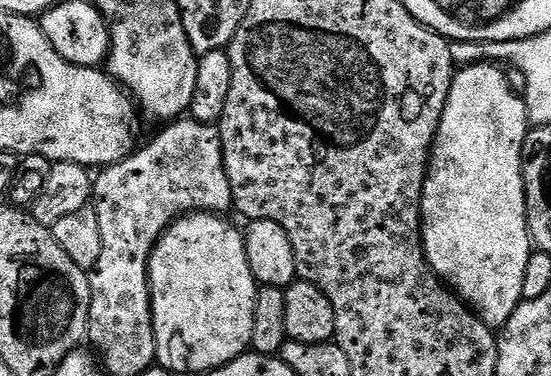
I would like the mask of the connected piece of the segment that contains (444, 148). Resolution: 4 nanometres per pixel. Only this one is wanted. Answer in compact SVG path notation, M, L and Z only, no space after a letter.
M495 64L464 65L451 82L439 132L435 135L435 144L431 148L431 161L427 164L427 179L423 185L423 199L419 213L423 220L423 251L427 263L431 265L433 273L452 287L455 293L479 315L479 319L492 328L504 326L509 316L513 316L520 302L524 301L525 264L529 264L529 256L533 253L531 231L527 228L527 197L523 183L523 141L527 138L528 129L529 119L524 99L509 88L506 73Z

